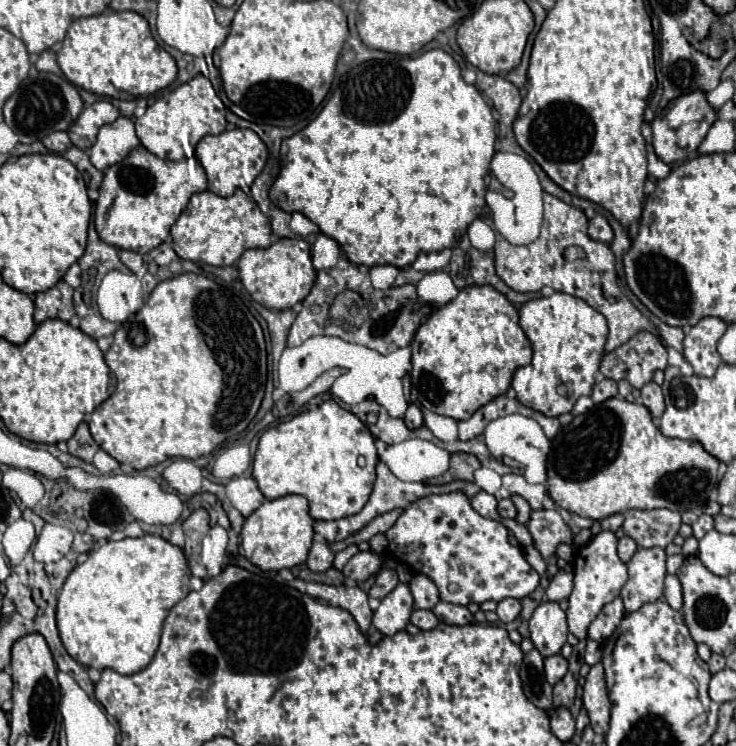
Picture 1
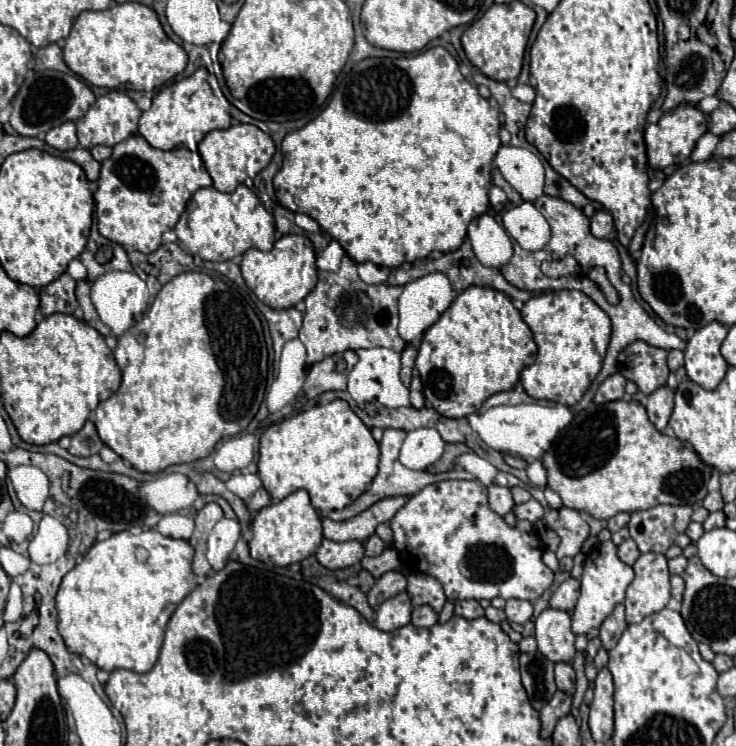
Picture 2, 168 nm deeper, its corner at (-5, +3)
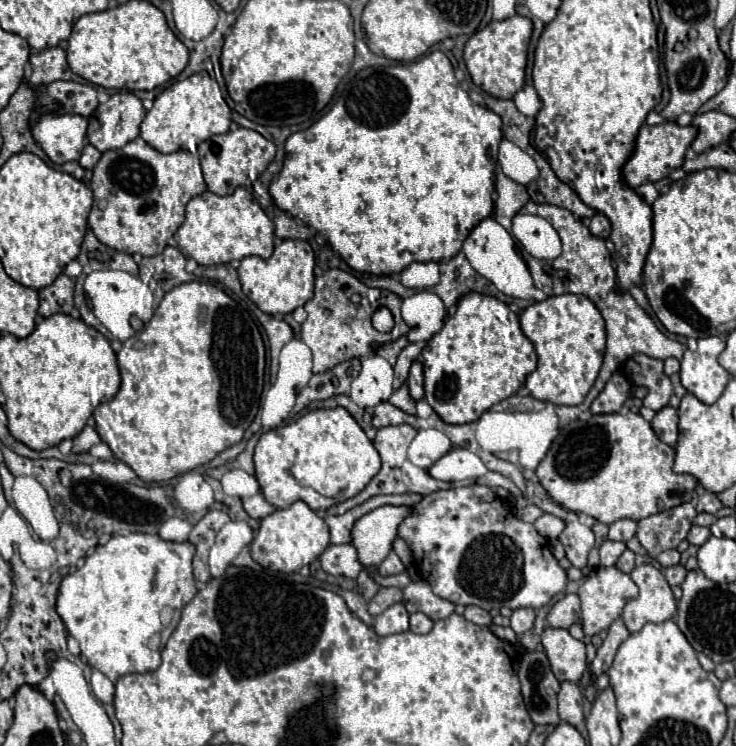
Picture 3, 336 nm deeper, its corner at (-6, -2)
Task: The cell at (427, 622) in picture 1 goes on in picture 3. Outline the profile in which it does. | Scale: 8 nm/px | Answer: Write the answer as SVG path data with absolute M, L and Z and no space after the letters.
M412 613L410 615L410 631L412 633L428 633L432 629L432 619L428 619L424 613Z

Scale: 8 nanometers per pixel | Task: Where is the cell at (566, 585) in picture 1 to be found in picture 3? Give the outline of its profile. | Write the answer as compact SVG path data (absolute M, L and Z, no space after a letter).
M564 595L548 613L548 625L554 629L570 629L580 615L578 595Z

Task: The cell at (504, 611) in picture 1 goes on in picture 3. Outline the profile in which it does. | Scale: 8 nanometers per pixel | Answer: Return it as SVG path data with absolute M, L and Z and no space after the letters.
M516 609L516 611L512 613L512 617L510 617L514 633L516 633L516 635L522 635L522 633L530 631L532 625L534 625L534 619L536 619L534 609Z

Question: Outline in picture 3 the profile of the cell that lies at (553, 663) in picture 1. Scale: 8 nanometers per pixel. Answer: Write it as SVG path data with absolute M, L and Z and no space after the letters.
M562 683L560 695L558 695L558 713L560 719L578 727L584 721L584 713L582 713L582 689L576 683Z

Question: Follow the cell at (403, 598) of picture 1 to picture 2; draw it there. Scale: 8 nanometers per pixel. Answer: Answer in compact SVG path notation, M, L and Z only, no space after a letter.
M401 592L401 594L385 600L379 606L377 616L375 616L375 626L385 632L397 630L411 622L411 612L413 612L413 604L411 604L409 594Z

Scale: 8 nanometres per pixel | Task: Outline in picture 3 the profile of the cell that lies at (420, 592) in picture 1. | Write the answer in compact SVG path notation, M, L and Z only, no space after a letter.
M422 579L412 581L406 589L404 589L404 605L408 609L408 613L416 613L422 611L424 615L428 615L432 621L438 619L446 619L452 611L454 605L438 595L432 593L430 585Z

